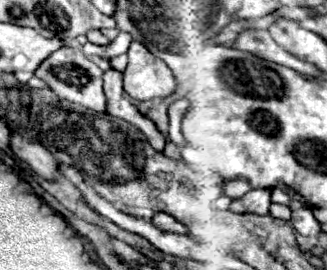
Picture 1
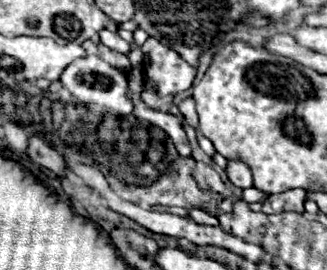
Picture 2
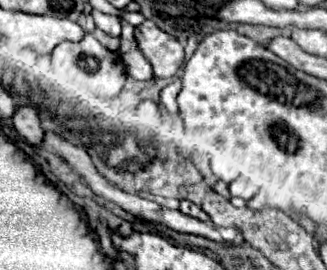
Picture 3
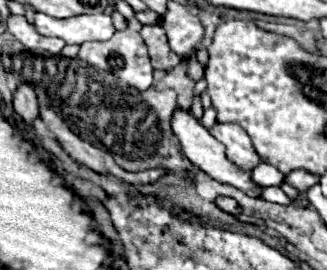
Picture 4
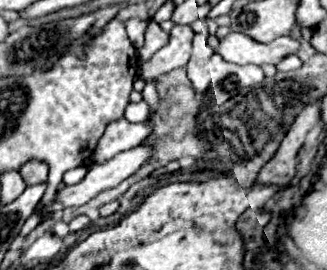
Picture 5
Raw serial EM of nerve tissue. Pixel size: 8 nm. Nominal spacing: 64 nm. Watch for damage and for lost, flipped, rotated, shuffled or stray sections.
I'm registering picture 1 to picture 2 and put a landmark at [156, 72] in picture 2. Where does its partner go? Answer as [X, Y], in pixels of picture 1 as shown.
[139, 75]

